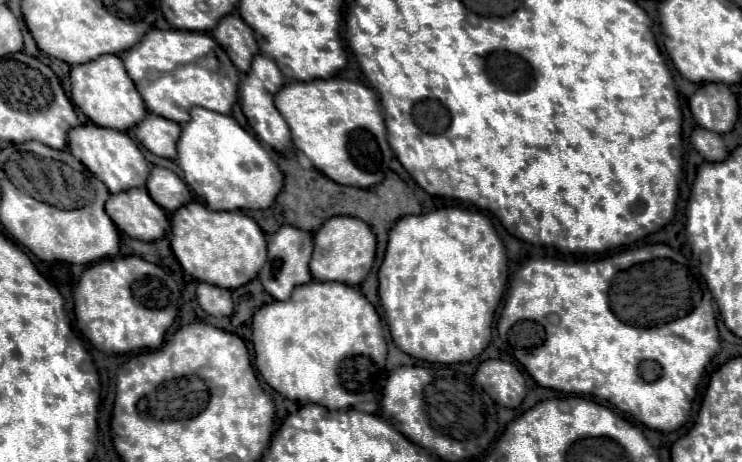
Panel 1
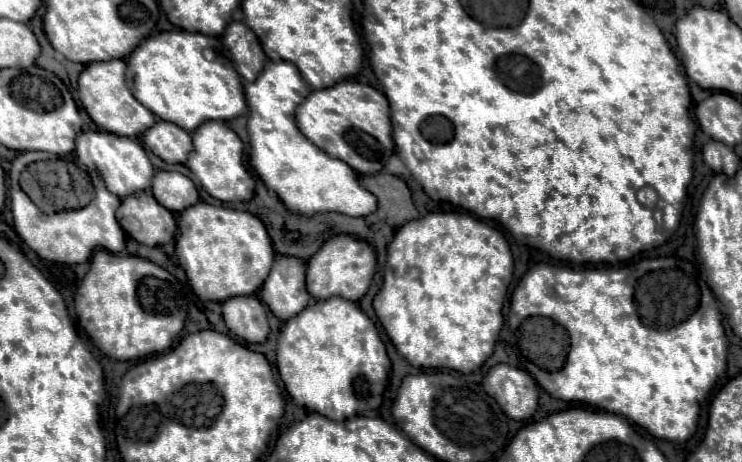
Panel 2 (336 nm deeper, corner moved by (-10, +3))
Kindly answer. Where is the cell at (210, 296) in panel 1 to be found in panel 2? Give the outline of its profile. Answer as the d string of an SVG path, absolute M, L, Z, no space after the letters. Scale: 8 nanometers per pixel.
M232 297L222 303L222 315L226 327L250 345L260 345L268 339L270 325L266 307L254 297Z

